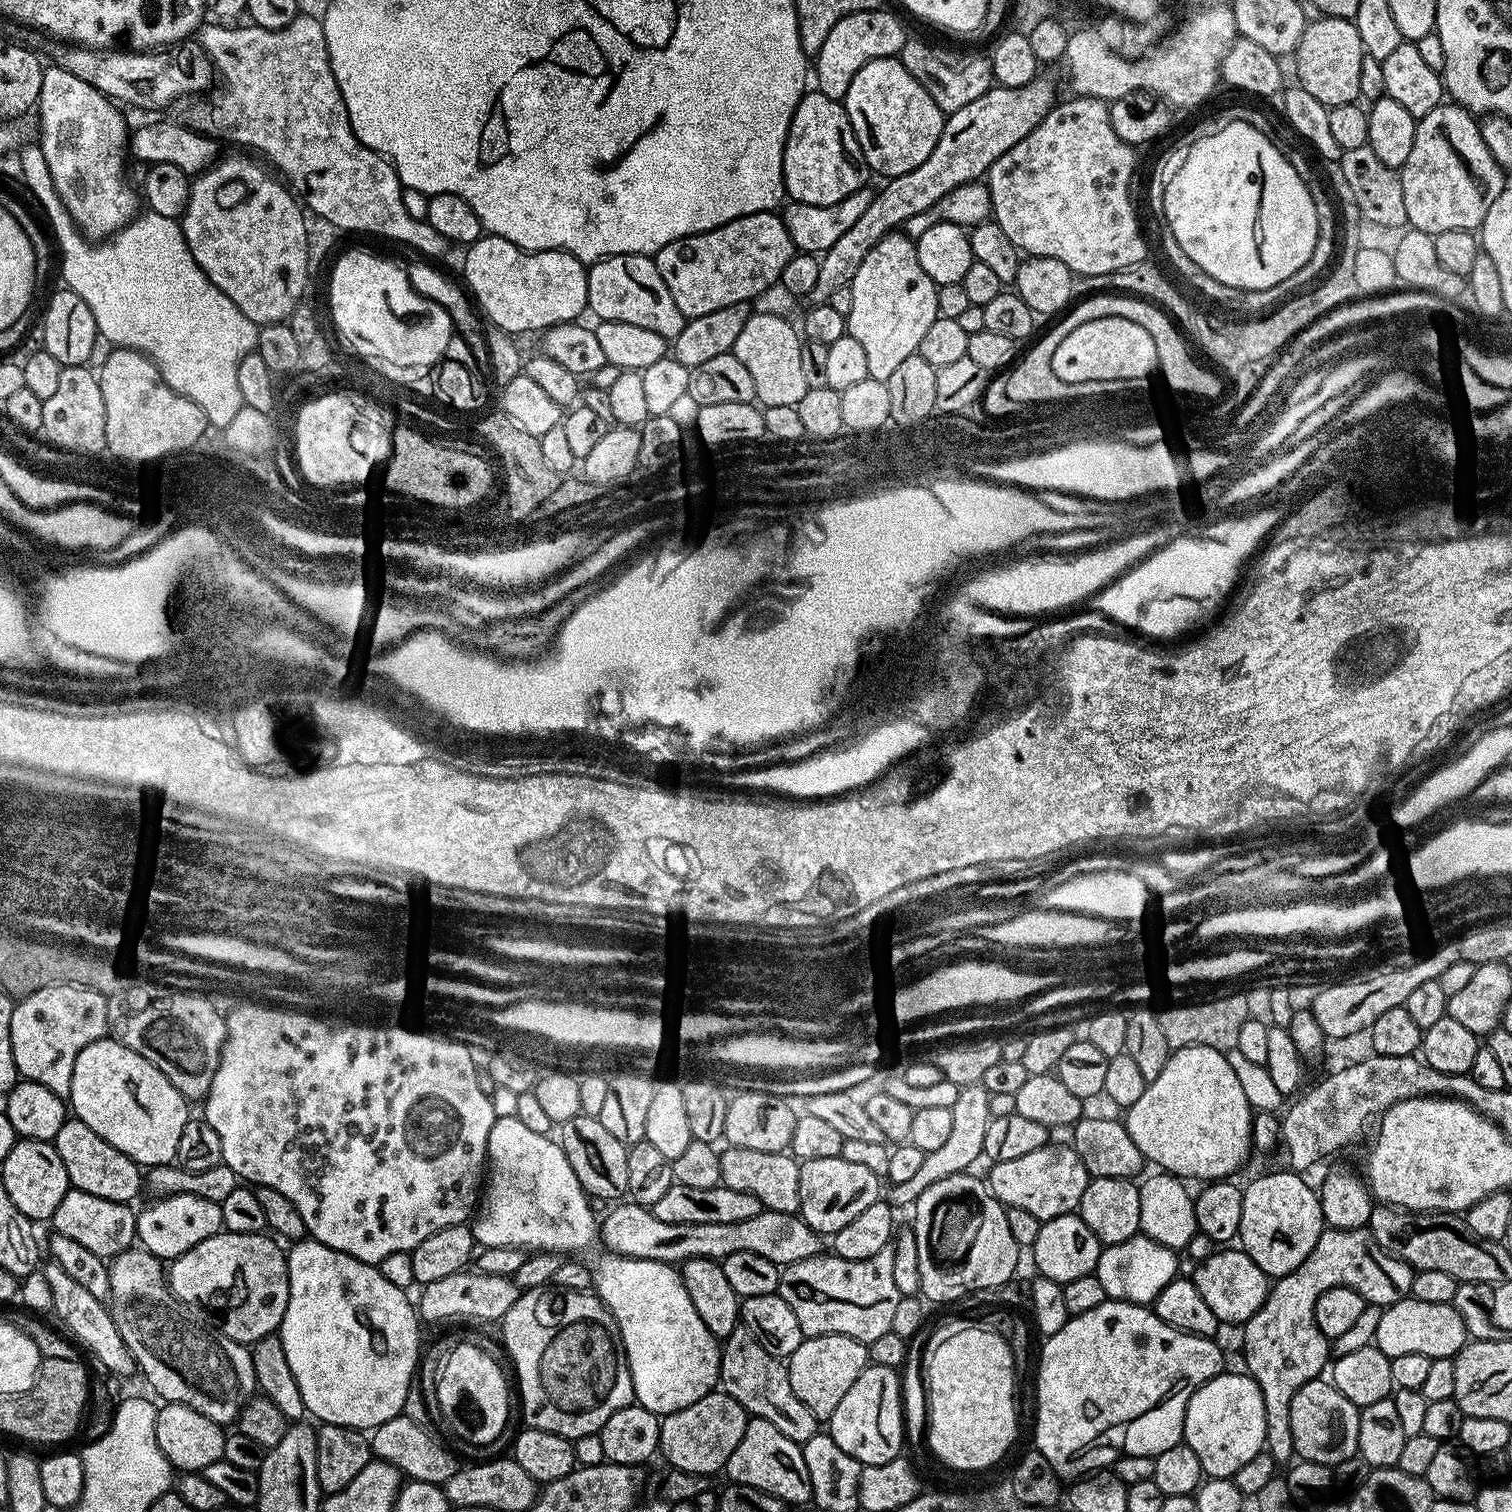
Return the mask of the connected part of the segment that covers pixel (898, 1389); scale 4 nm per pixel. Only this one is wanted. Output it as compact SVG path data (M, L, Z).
M869 1363L864 1373L858 1378L858 1382L850 1386L842 1402L838 1402L832 1417L826 1421L826 1432L834 1438L834 1442L838 1442L838 1446L842 1446L842 1450L846 1450L846 1454L850 1454L850 1458L857 1460L861 1466L885 1464L901 1455L900 1447L904 1442L906 1443L905 1410L902 1403L902 1380L897 1369Z

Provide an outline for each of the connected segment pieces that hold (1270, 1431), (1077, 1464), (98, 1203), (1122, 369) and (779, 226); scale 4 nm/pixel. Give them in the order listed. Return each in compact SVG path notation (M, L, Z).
M1329 1227L1310 1250L1306 1262L1269 1287L1264 1305L1243 1324L1242 1332L1244 1364L1248 1367L1245 1369L1262 1390L1266 1406L1266 1451L1275 1460L1291 1461L1294 1456L1294 1434L1290 1434L1290 1402L1294 1402L1294 1394L1306 1382L1317 1379L1330 1364L1330 1341L1318 1330L1314 1318L1318 1298L1331 1288L1352 1288L1369 1305L1397 1304L1411 1293L1413 1275L1414 1269L1378 1246L1371 1232L1364 1228Z
M1106 1299L1102 1306L1094 1306L1094 1310L1086 1310L1086 1314L1071 1317L1062 1330L1043 1341L1044 1349L1040 1352L1040 1369L1036 1372L1036 1444L1035 1451L1041 1452L1054 1466L1054 1470L1062 1478L1079 1478L1087 1476L1097 1469L1104 1470L1121 1456L1151 1456L1162 1454L1162 1450L1170 1450L1170 1446L1181 1443L1184 1434L1186 1406L1190 1398L1207 1380L1221 1375L1225 1367L1224 1356L1216 1345L1215 1339L1207 1336L1191 1336L1189 1332L1180 1332L1177 1328L1166 1326L1156 1317L1151 1307L1142 1304L1131 1304L1125 1300Z
M69 1187L62 1202L58 1202L58 1210L54 1210L50 1224L56 1227L53 1228L55 1235L79 1242L86 1250L105 1258L122 1254L137 1243L136 1212L129 1205L97 1198L95 1194L86 1194L86 1190L74 1187Z
M1103 316L1096 321L1088 321L1077 329L1071 330L1055 351L1055 365L1059 377L1064 376L1065 386L1084 386L1087 381L1084 376L1113 376L1115 380L1126 378L1146 378L1151 376L1148 368L1154 372L1157 367L1152 360L1160 362L1158 350L1152 352L1154 338L1138 326L1138 322L1130 322L1117 316Z
M771 211L739 216L720 228L711 228L710 231L698 232L695 236L671 240L654 253L654 259L658 266L658 274L662 274L662 282L666 282L678 310L682 310L685 318L691 318L714 314L714 310L722 310L726 306L752 302L755 296L762 295L772 283L775 285L779 281L782 270L786 270L793 255L792 235L784 225L783 215Z

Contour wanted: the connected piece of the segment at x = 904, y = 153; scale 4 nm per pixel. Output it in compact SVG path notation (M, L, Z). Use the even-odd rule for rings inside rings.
M896 56L866 62L842 101L850 126L862 146L864 163L869 169L881 172L884 178L901 176L926 162L938 146L946 114L930 98L930 94L906 70Z

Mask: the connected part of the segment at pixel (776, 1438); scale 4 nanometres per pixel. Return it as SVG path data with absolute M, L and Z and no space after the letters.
M754 1416L749 1419L746 1434L742 1434L742 1442L738 1442L734 1454L730 1454L723 1471L731 1483L754 1486L754 1490L782 1498L786 1505L812 1504L810 1470L806 1470L803 1447L786 1438L786 1434L782 1434L782 1430L777 1430L772 1423L766 1422L766 1418Z

